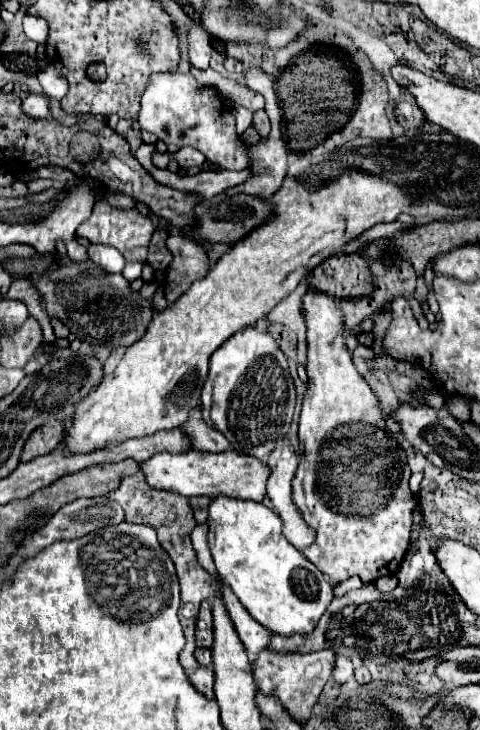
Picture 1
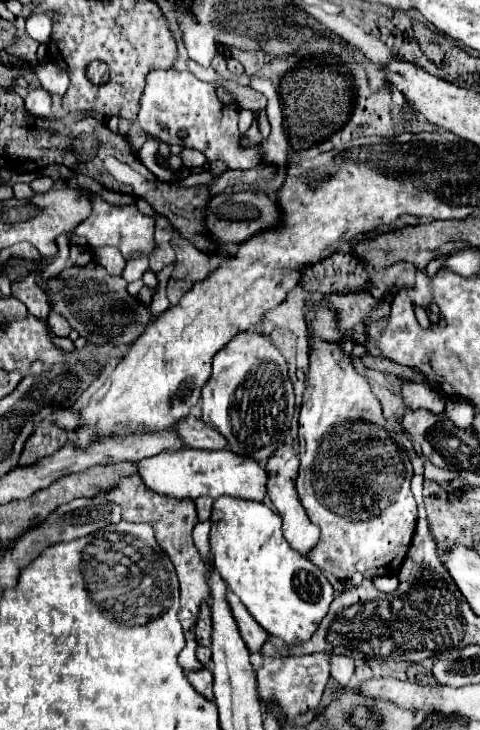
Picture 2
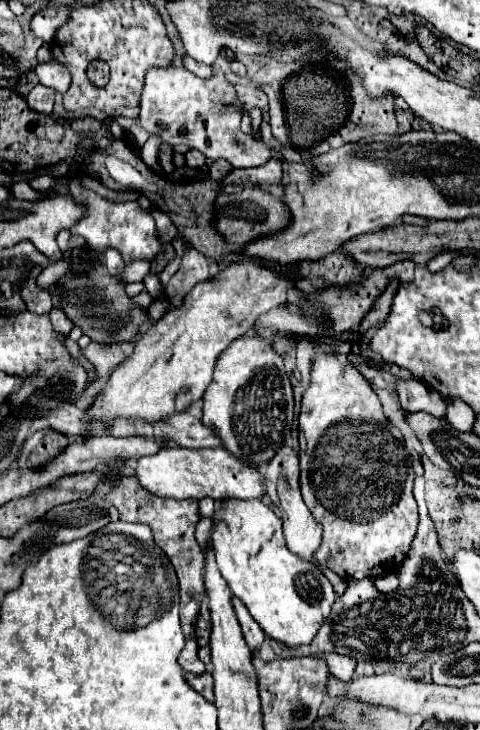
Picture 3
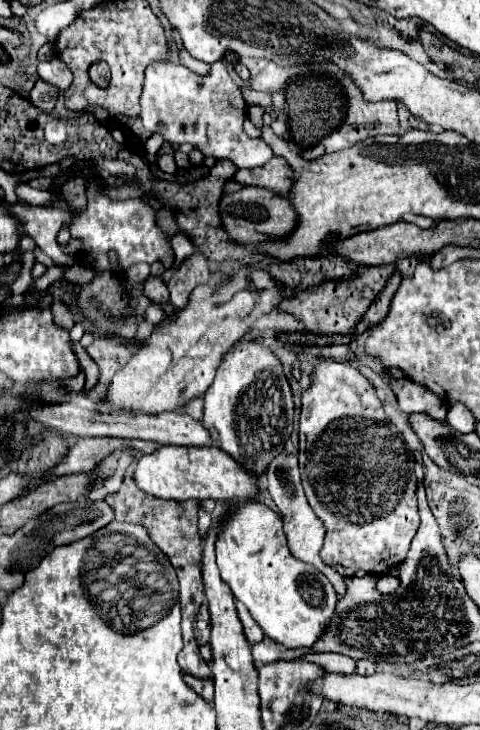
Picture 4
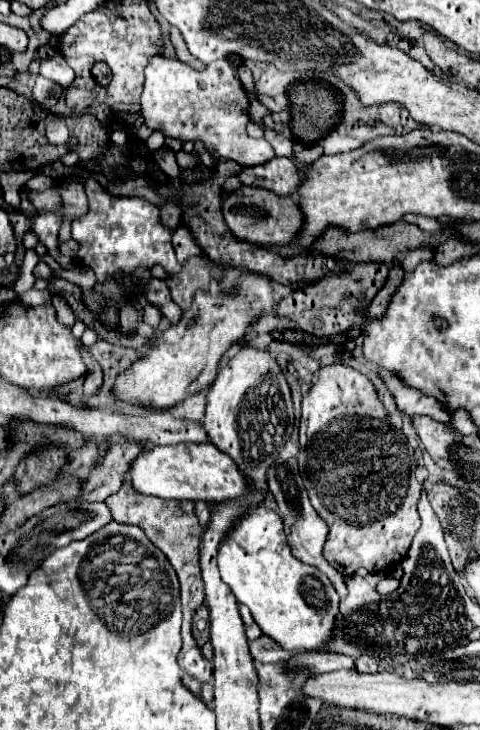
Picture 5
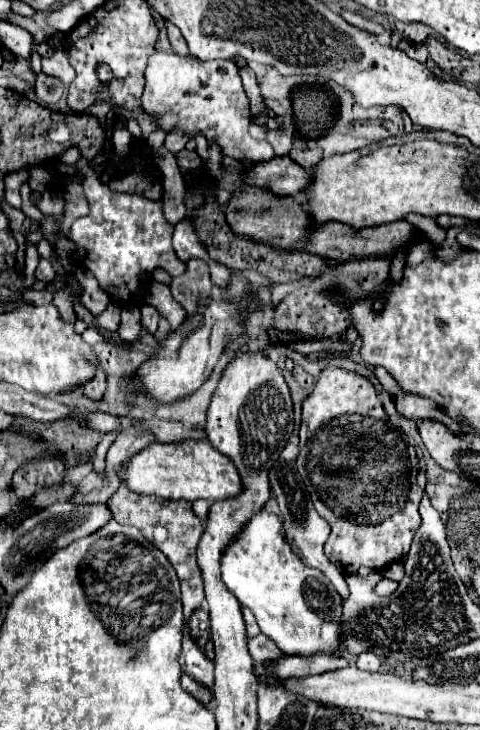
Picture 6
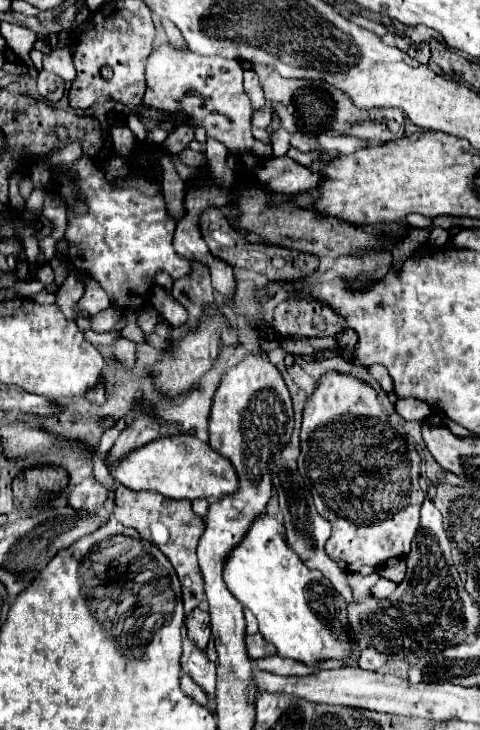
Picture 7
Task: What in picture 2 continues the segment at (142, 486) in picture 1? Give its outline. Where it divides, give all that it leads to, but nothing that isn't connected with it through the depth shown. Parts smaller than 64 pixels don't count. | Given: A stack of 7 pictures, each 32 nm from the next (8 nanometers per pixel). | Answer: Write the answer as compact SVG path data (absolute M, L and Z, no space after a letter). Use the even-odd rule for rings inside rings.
M140 474L122 478L118 482L118 486L114 490L110 490L106 494L106 498L110 502L116 502L122 508L122 518L126 522L146 522L154 528L156 532L156 540L162 546L162 550L170 556L178 580L180 580L180 592L182 592L182 600L180 600L180 622L184 628L184 636L186 636L186 646L178 656L178 662L184 670L200 670L202 664L196 658L196 640L194 640L194 624L198 618L198 608L202 604L202 600L210 598L210 586L208 586L208 568L204 568L204 564L200 564L200 556L192 544L192 528L196 526L198 518L196 518L196 508L194 502L188 498L170 498L170 496L162 496L158 492L150 492L148 486L144 486Z

